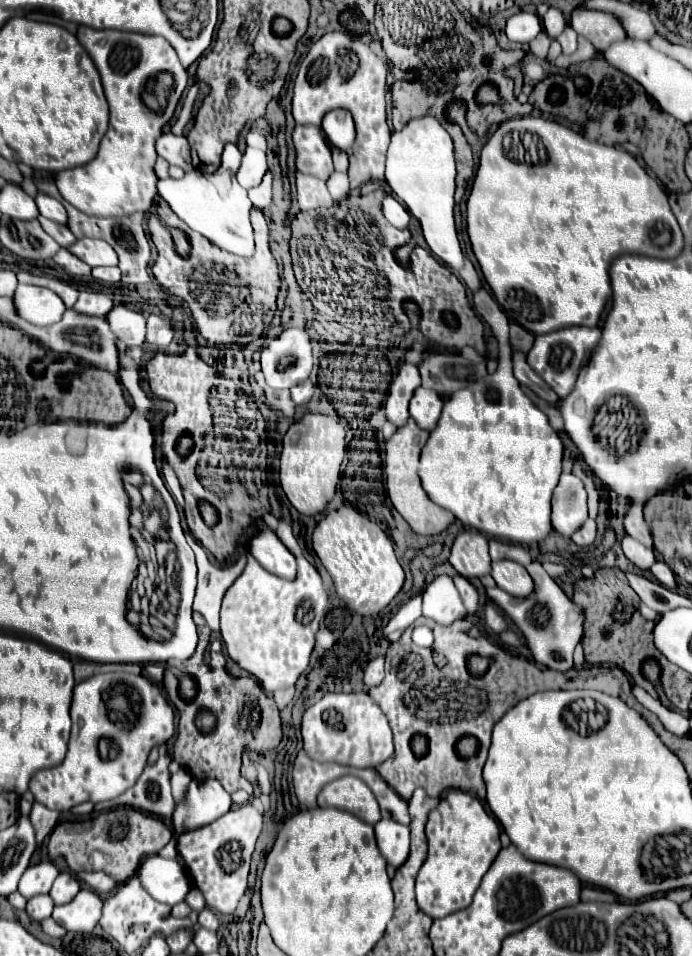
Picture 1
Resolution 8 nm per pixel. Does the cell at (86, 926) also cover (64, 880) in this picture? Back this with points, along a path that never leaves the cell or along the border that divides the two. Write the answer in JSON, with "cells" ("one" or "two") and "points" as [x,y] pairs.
{"cells":"two","points":[[56,905],[68,904],[69,902],[71,902],[71,900],[73,900],[73,898],[77,896],[77,894],[82,890],[83,886]]}

